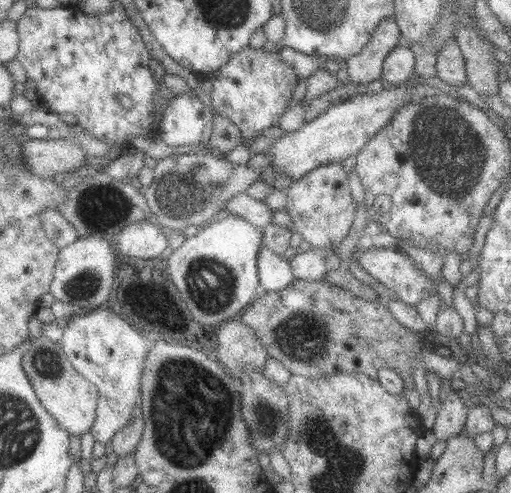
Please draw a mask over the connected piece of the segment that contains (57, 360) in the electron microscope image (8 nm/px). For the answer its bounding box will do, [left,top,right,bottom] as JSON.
[24,336,101,436]

